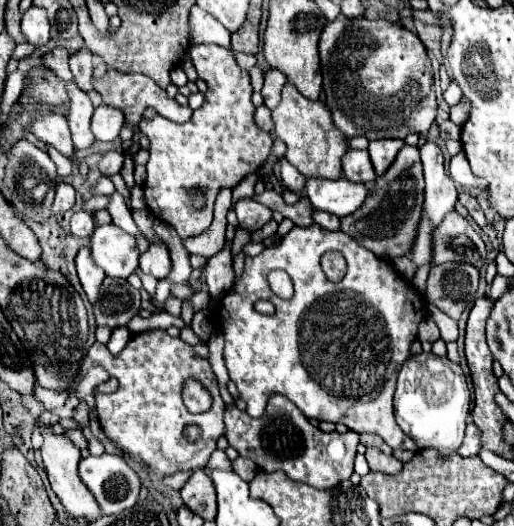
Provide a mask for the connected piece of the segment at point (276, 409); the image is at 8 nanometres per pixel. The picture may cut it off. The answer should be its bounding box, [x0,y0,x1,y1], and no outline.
[224,393,358,489]

